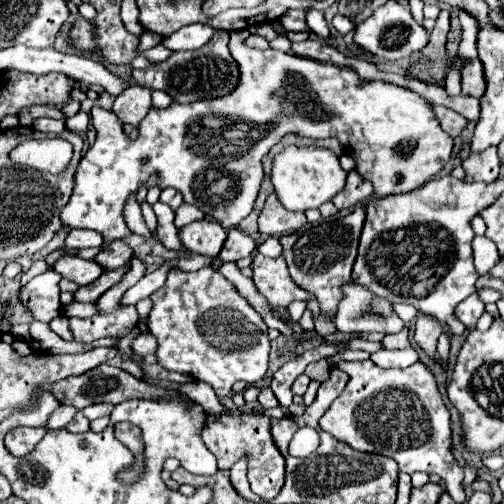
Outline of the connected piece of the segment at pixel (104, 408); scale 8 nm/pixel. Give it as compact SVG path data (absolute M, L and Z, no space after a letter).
M93 404L93 406L87 406L83 410L83 414L89 420L95 420L95 418L101 418L101 416L109 416L111 410L113 410L113 404Z

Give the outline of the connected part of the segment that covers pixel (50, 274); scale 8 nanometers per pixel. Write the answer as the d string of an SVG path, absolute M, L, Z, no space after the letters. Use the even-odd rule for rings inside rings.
M47 270L45 274L35 276L19 288L17 298L35 320L49 324L53 318L59 316L59 280L61 276L57 276L57 272Z

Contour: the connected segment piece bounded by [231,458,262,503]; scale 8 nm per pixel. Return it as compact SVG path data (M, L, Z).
M247 458L239 459L239 462L231 468L231 484L243 498L254 503L262 502L262 499L252 492L247 478Z

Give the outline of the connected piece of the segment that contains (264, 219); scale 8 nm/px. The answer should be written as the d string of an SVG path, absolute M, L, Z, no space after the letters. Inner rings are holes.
M271 194L259 214L259 232L269 234L269 236L281 236L281 234L291 234L297 232L305 226L307 218L303 212L289 212L285 210L277 196Z

